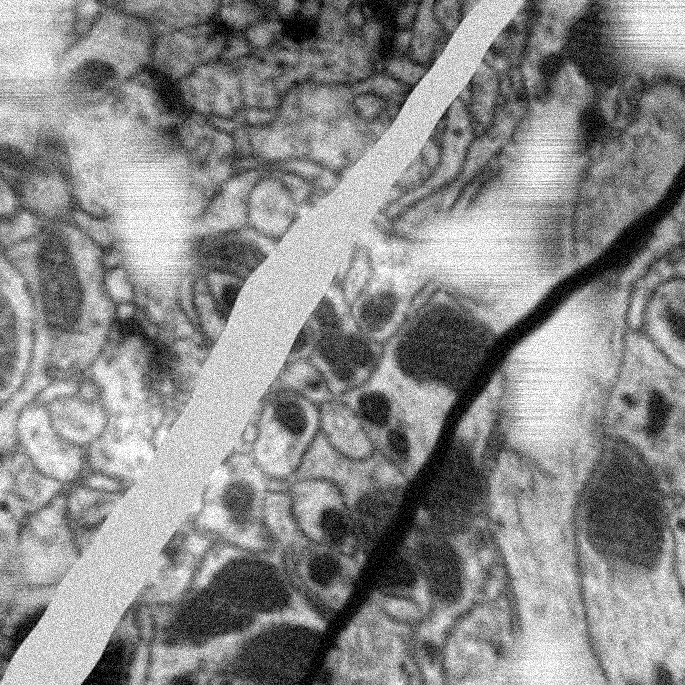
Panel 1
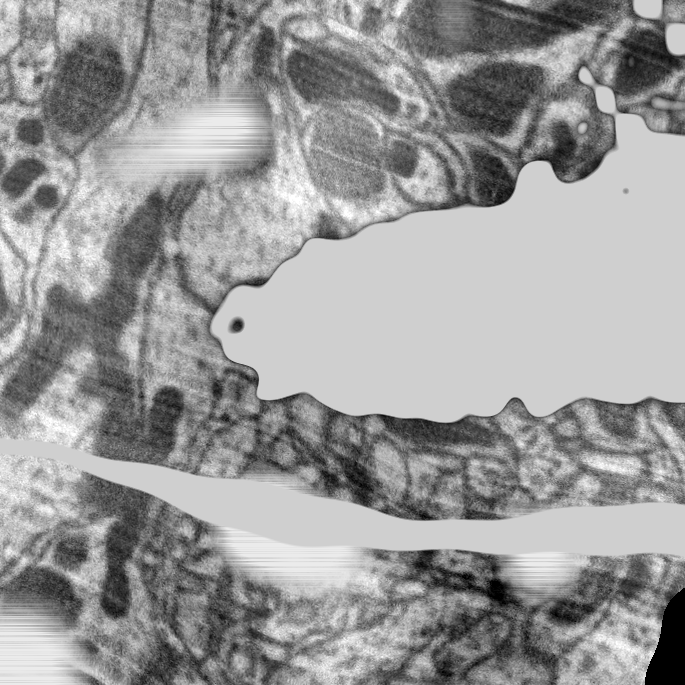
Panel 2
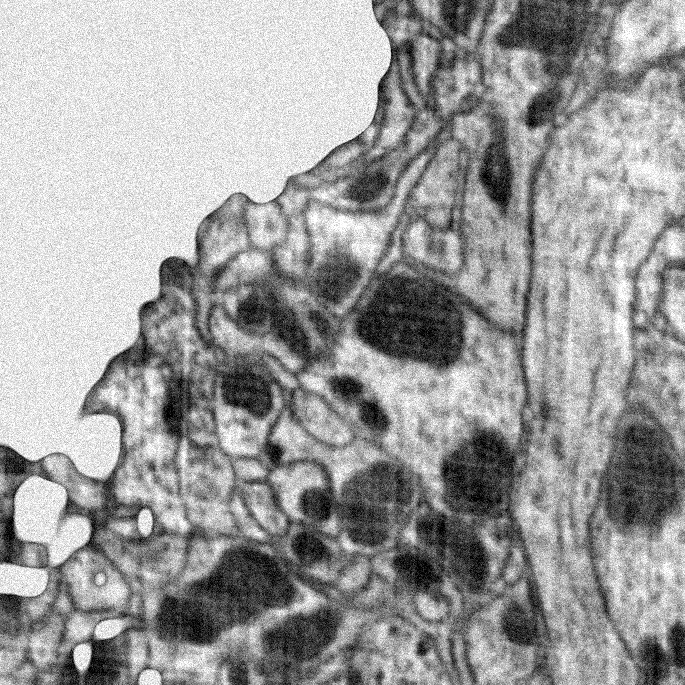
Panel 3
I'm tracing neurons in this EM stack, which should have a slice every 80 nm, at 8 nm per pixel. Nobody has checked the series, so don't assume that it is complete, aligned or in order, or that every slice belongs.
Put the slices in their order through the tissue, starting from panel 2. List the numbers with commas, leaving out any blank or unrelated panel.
2, 1, 3

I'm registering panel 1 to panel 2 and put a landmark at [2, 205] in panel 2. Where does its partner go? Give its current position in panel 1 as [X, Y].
[670, 387]

